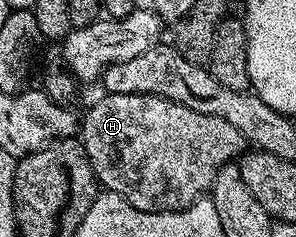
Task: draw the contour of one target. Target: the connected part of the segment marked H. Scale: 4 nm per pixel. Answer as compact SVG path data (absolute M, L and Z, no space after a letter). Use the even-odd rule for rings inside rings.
M104 93L103 98L99 98L84 113L81 118L81 141L85 148L85 156L89 156L89 164L95 173L96 183L104 191L118 194L120 198L138 210L147 210L151 214L166 212L168 210L184 210L186 206L192 206L198 198L204 197L210 191L213 180L217 172L223 166L234 163L239 155L244 153L245 143L241 132L233 128L233 124L228 124L217 116L205 116L201 112L193 112L193 108L185 108L168 98L153 96L152 94L108 94Z

